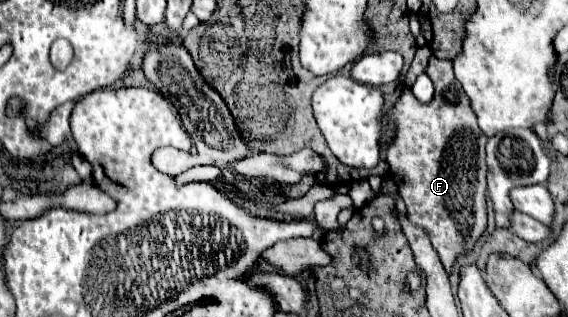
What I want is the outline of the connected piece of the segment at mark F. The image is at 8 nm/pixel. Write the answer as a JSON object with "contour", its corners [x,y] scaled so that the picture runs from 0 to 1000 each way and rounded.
{"contour":[[[757,180],[750,237],[764,262],[764,312],[750,331],[729,312],[722,281],[711,281],[704,312],[694,325],[683,375],[694,388],[694,432],[680,470],[680,508],[687,521],[687,558],[701,584],[701,609],[718,653],[722,703],[743,716],[771,798],[785,861],[796,861],[799,823],[810,804],[835,792],[838,760],[856,729],[856,445],[859,432],[845,413],[838,363],[827,338],[827,312],[817,293],[810,256],[799,243],[796,192]]]}

